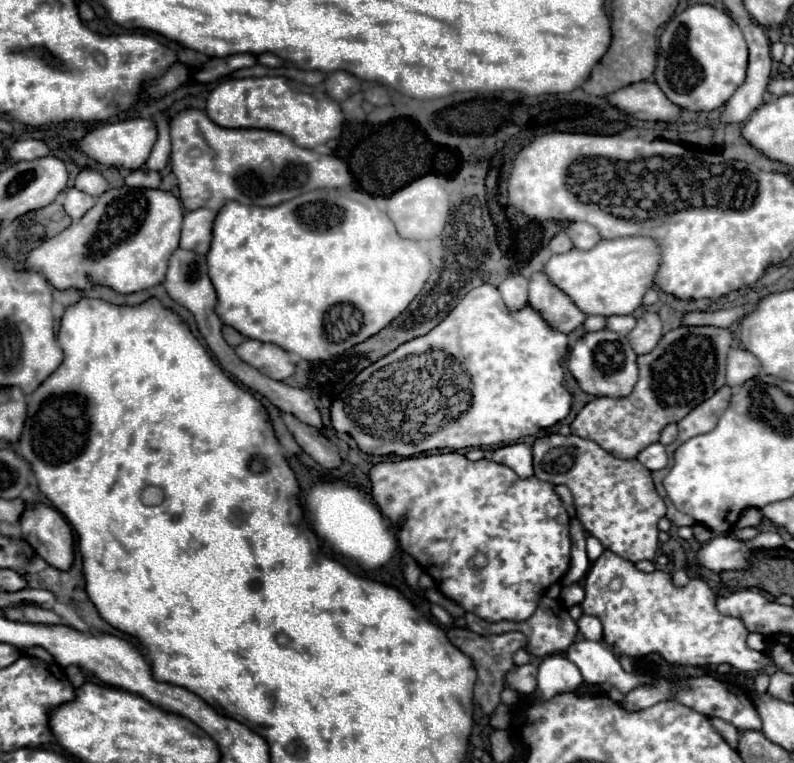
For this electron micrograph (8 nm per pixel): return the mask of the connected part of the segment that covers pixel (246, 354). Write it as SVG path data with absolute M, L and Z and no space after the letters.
M245 340L241 346L235 348L241 360L263 372L265 376L273 380L285 380L295 372L295 364L289 358L289 352L285 352L277 344L267 344L259 340Z

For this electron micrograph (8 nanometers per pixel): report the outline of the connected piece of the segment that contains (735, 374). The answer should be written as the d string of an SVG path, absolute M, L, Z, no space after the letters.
M731 348L727 356L727 384L729 386L741 386L745 380L751 380L753 376L761 374L759 360L743 350L743 348Z

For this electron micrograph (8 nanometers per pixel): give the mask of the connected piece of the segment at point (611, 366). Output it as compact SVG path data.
M607 328L589 332L583 338L579 338L575 342L573 350L569 352L567 368L579 382L581 390L587 394L593 394L593 396L611 396L611 398L629 396L639 378L637 354L629 346L627 338L619 336L617 332L611 332Z

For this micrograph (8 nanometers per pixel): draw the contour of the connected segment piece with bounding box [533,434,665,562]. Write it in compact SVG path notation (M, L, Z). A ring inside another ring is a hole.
M561 434L537 438L533 444L533 458L535 476L553 484L565 484L571 490L575 498L577 518L581 520L583 528L595 538L599 538L607 550L631 562L655 558L659 544L657 520L665 516L665 502L653 486L651 472L641 462L615 458L591 440ZM569 448L575 450L575 462L573 452L569 452Z

